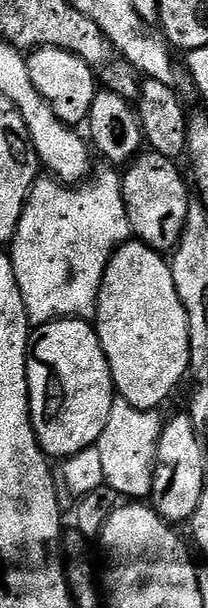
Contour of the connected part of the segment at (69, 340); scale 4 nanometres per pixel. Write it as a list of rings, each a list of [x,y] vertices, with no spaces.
[[[61,319],[59,321],[48,321],[46,324],[37,325],[31,330],[28,339],[28,402],[30,403],[30,415],[32,416],[32,426],[36,432],[36,438],[41,449],[49,458],[60,457],[59,459],[66,459],[80,450],[95,446],[97,439],[101,437],[103,428],[106,427],[106,419],[110,419],[113,400],[114,390],[108,360],[102,351],[102,343],[98,339],[95,328],[87,320]]]

